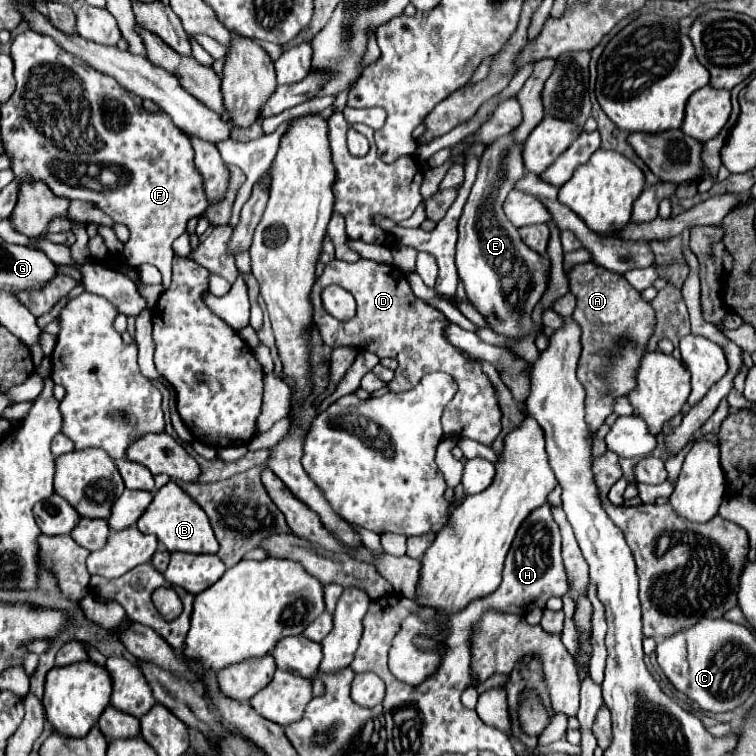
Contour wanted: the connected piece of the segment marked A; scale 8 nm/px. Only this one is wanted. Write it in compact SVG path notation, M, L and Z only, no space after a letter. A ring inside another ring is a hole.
M593 263L575 265L567 273L571 293L577 297L573 319L581 327L581 357L577 365L577 377L587 391L585 411L591 433L595 433L605 419L613 413L617 397L625 397L635 387L637 365L645 353L649 337L655 331L655 309L635 291L623 275L601 269ZM626 338L623 344L618 339Z

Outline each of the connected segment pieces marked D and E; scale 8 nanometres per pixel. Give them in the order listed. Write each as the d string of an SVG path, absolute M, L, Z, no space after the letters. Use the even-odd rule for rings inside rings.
M333 259L325 267L323 275L317 279L311 299L315 307L315 325L329 347L335 349L343 345L353 345L357 349L371 351L377 357L397 359L399 367L395 369L393 381L387 385L391 391L409 391L421 381L423 375L433 371L449 373L457 383L457 393L443 411L443 431L449 435L475 439L487 447L493 445L493 441L501 433L501 411L497 407L495 389L481 371L479 363L463 357L461 351L445 339L443 331L447 319L441 311L429 307L425 301L413 295L401 269L369 259L359 259L357 263ZM329 285L339 285L355 297L357 315L353 319L337 321L325 311L321 303L321 293Z
M507 133L501 141L493 141L493 145L485 147L477 179L459 219L459 241L455 255L457 273L465 285L467 299L485 317L491 331L499 335L507 333L505 337L511 341L521 341L523 337L541 331L541 325L531 321L531 313L547 289L549 279L545 277L545 269L551 269L549 259L529 249L521 241L519 231L503 213L505 197L527 173L521 153L523 145L515 141L513 133Z

